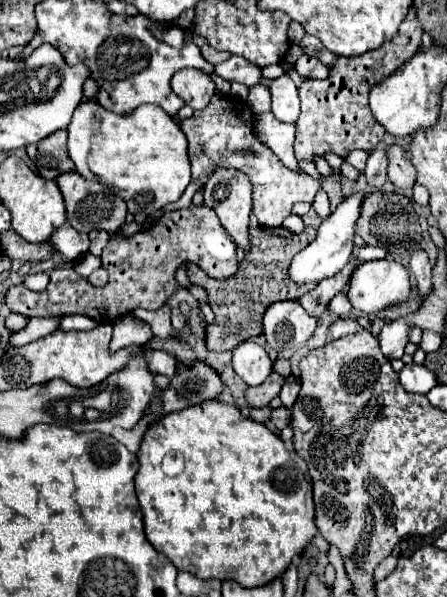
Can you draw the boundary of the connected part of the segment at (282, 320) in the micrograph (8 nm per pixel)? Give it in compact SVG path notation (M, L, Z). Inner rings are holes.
M280 300L266 308L264 314L264 336L268 346L276 352L290 350L306 344L314 330L316 318L308 316L298 300Z

